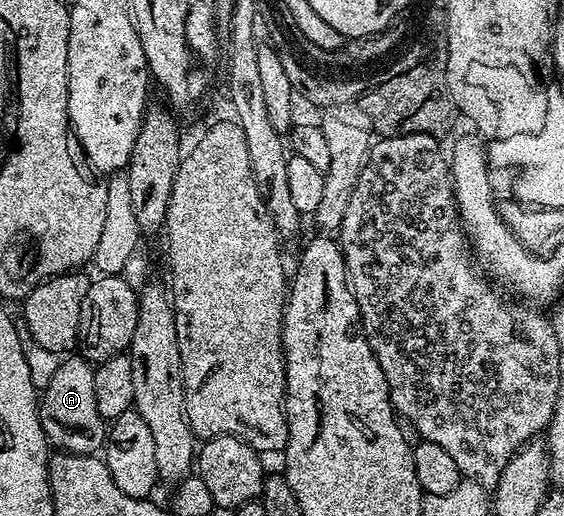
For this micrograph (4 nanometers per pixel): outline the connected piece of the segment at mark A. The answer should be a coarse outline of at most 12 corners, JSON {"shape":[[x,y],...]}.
{"shape":[[62,359],[40,393],[54,449],[92,456],[107,422],[95,406],[94,365]]}

